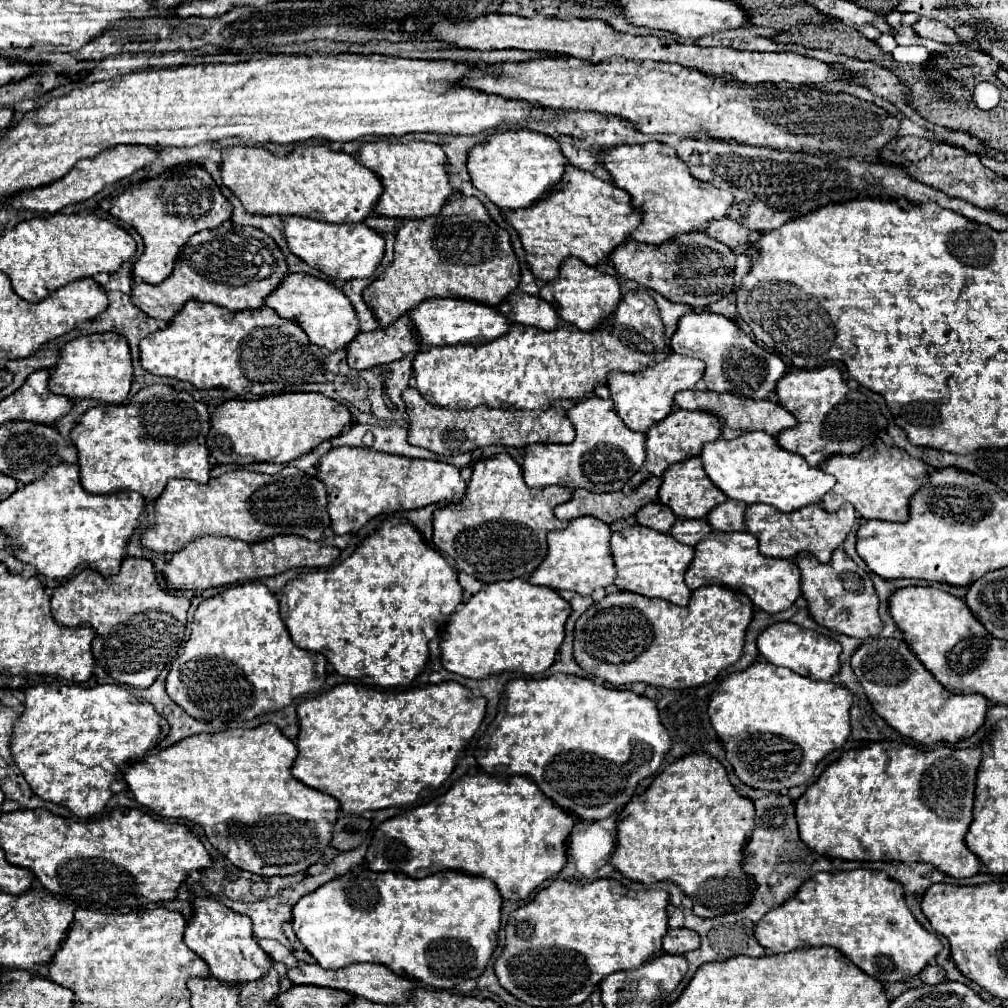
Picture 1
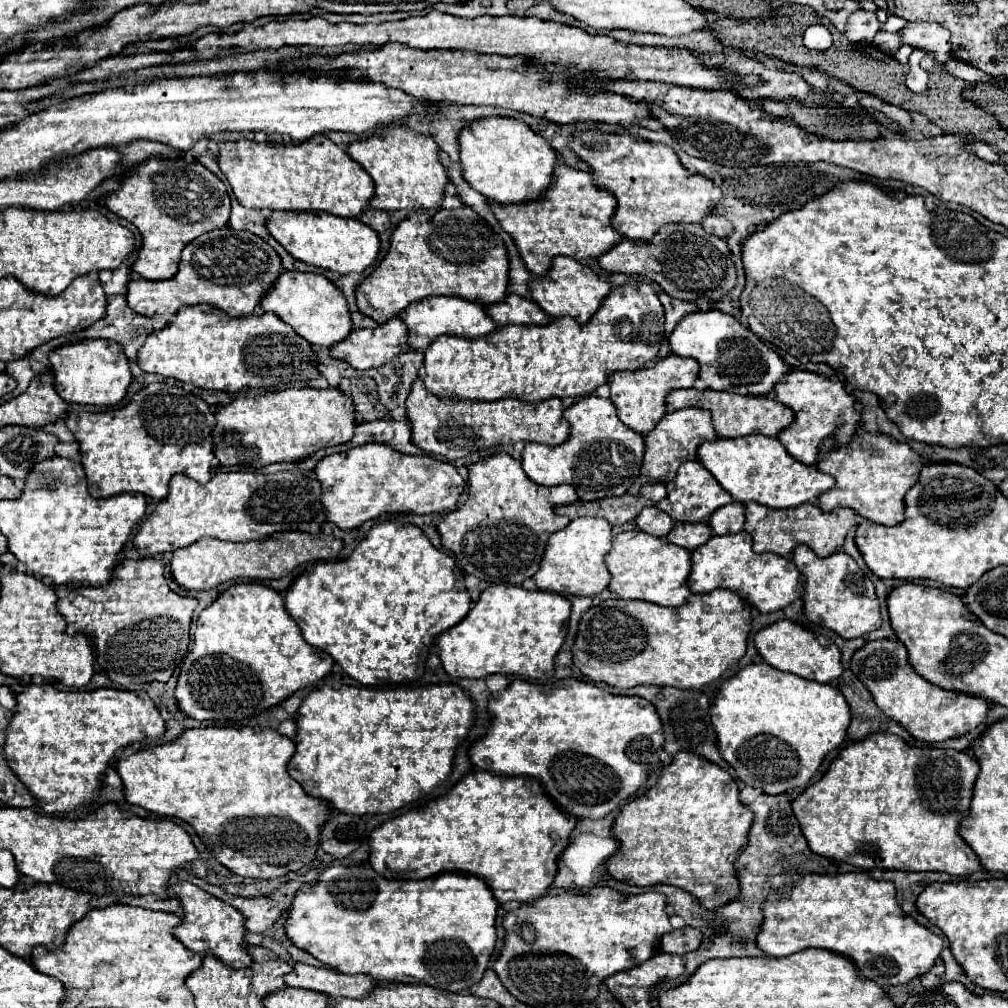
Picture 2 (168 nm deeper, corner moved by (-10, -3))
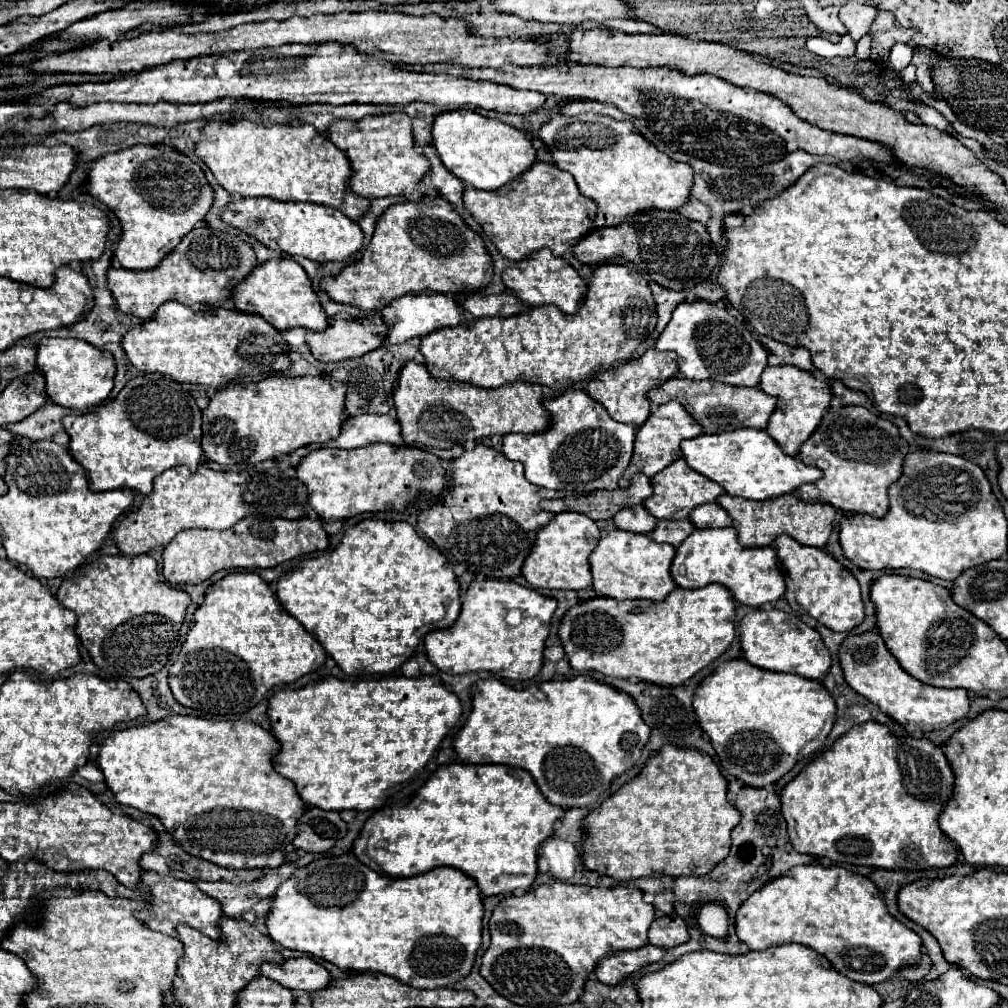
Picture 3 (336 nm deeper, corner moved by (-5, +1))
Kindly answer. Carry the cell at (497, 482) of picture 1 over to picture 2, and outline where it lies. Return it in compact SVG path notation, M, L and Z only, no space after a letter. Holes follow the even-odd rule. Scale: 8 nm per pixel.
M495 453L469 465L467 501L441 519L435 519L435 527L441 535L441 545L455 555L465 573L491 585L521 585L537 573L549 535L569 523L567 517L555 515L553 507L573 501L577 501L573 487L537 485L527 479L521 461L507 453Z

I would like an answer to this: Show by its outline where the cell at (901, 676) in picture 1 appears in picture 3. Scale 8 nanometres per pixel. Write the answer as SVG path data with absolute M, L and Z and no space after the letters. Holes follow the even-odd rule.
M870 631L862 635L850 635L842 647L840 647L840 665L844 671L846 683L866 699L870 699L874 705L878 705L886 715L890 715L894 721L898 721L908 733L922 731L938 731L954 721L960 721L966 717L970 707L968 691L962 689L938 689L932 685L924 685L922 681L910 677L898 663L898 659L886 649L884 639L880 633Z

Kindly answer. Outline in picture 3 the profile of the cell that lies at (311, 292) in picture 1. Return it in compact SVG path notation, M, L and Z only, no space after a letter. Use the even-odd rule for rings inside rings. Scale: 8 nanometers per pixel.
M270 259L266 263L256 265L256 269L234 287L232 291L234 307L244 313L258 313L276 329L292 329L306 327L308 331L326 331L330 325L324 307L316 291L312 289L312 281L308 273L292 259Z

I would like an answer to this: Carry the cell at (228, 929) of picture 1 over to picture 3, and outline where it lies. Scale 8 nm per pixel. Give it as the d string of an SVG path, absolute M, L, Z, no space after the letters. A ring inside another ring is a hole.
M146 871L142 875L142 881L148 887L152 887L150 889L152 899L150 899L150 909L136 913L136 917L142 919L142 923L146 923L152 931L176 937L178 935L176 925L186 923L210 939L220 939L220 919L224 917L222 905L216 899L210 899L210 895L204 895L202 891L198 891L198 887L192 881L182 881L176 877L162 877L154 871Z

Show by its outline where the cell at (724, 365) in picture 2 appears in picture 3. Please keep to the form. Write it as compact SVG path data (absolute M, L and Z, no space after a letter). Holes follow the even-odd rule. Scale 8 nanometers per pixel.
M706 301L680 303L666 329L660 333L656 349L674 351L678 355L678 369L692 381L710 379L736 387L756 387L768 365L768 349L752 331L726 309L718 309L718 305Z

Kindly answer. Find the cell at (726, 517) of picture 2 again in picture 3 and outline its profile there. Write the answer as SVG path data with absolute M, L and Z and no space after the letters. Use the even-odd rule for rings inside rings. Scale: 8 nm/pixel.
M704 503L700 507L696 507L690 513L690 521L698 527L698 529L710 529L710 527L730 527L732 519L728 515L728 511L718 505L718 503Z

